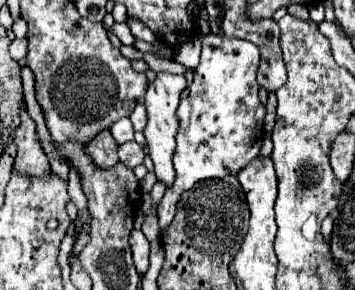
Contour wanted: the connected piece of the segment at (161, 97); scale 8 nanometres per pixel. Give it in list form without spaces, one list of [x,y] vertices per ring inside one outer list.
[[[157,73],[157,79],[153,83],[149,83],[147,95],[145,95],[145,107],[147,107],[147,115],[149,115],[149,121],[145,127],[145,139],[147,139],[147,147],[149,147],[149,157],[155,165],[157,181],[161,181],[167,187],[171,187],[173,179],[175,179],[175,169],[173,169],[171,157],[175,151],[175,135],[179,129],[177,105],[179,105],[179,97],[185,89],[187,89],[187,81],[183,75]]]

